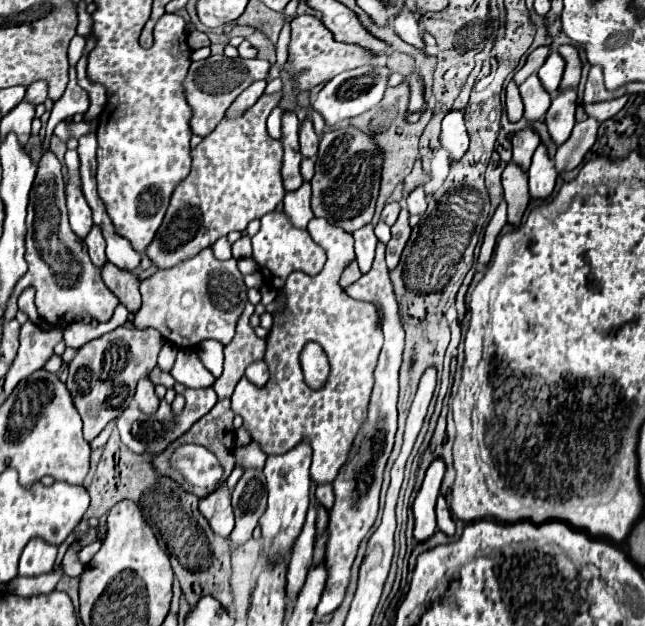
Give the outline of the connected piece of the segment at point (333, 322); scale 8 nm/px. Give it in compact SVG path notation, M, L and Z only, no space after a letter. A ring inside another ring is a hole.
M313 218L307 226L311 238L327 252L325 268L317 276L307 276L303 272L289 274L283 290L283 308L273 312L273 326L267 336L267 350L265 350L265 364L269 366L269 380L265 386L255 386L251 380L243 376L239 384L235 386L235 392L231 396L231 410L243 418L243 426L251 434L253 442L257 442L265 454L283 454L291 446L297 446L301 442L309 442L313 448L313 466L311 466L311 478L315 484L329 484L335 480L339 468L345 464L347 454L351 450L353 438L357 430L361 428L365 416L367 416L367 404L369 394L373 388L373 368L377 364L377 356L383 346L383 332L379 326L379 314L377 308L371 302L353 300L345 288L341 288L339 280L343 270L355 260L355 238L349 232L343 232L343 228L335 228L325 218ZM307 340L315 340L323 346L327 352L331 374L327 378L327 384L321 390L311 390L305 380L299 366L299 350Z

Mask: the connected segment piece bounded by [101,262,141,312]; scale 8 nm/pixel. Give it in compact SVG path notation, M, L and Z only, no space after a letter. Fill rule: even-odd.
M107 262L101 268L103 282L115 292L121 304L125 304L131 312L137 312L141 306L141 294L139 294L139 276L137 272L119 272L115 264Z

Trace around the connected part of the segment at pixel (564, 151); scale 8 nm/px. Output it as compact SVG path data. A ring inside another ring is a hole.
M587 118L583 122L575 124L569 140L565 144L561 144L555 154L555 168L559 174L565 170L573 170L575 166L579 166L583 162L585 154L595 144L597 128L599 128L599 122L595 122L593 118Z

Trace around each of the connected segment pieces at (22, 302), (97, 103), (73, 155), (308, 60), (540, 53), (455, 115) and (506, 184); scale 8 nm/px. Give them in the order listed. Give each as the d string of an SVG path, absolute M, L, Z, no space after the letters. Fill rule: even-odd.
M25 288L25 292L19 296L19 310L23 310L31 322L35 322L37 326L49 330L51 326L47 326L41 316L37 314L37 308L35 308L35 288Z
M83 56L79 62L77 62L77 76L79 76L79 84L83 90L87 90L89 94L89 110L85 112L83 120L87 120L89 124L101 114L101 110L105 108L105 102L107 102L107 96L105 96L105 88L101 84L93 84L87 80L87 74L85 74L85 68L87 68L87 58Z
M67 150L65 154L65 166L69 170L67 180L67 208L69 208L69 222L73 232L83 240L87 232L93 226L91 220L91 208L83 196L81 184L79 184L79 156L77 150Z
M301 15L291 20L291 42L285 68L295 84L295 92L307 92L323 82L329 82L333 76L359 66L375 66L375 54L359 44L337 42L331 36L331 30L315 16Z
M541 46L541 48L533 50L533 52L529 54L529 58L527 58L525 66L523 66L515 76L513 76L515 84L519 86L519 84L523 84L523 80L527 80L527 76L535 74L535 72L543 66L543 62L545 62L545 58L547 58L547 56L549 56L549 46Z
M451 110L443 118L439 142L441 142L441 148L445 148L449 152L453 164L457 160L461 160L461 156L465 156L467 146L469 146L469 136L467 136L467 130L465 130L465 122L463 122L463 112L461 110Z
M513 162L503 172L503 190L505 190L505 202L509 206L507 222L511 226L519 226L523 212L529 204L529 190L527 190L527 174L521 172Z

